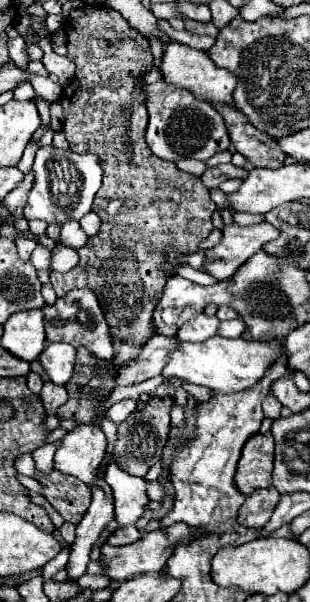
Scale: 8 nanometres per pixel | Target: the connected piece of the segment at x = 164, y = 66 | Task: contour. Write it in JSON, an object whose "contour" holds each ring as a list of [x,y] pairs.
{"contour":[[[171,42],[165,46],[165,54],[163,54],[163,60],[159,64],[159,70],[163,72],[163,78],[167,82],[177,84],[177,86],[185,86],[187,90],[191,90],[193,96],[197,96],[203,102],[227,102],[233,106],[233,90],[237,84],[235,76],[229,70],[217,68],[209,60],[207,52],[189,48],[189,46],[179,44],[179,42]]]}

